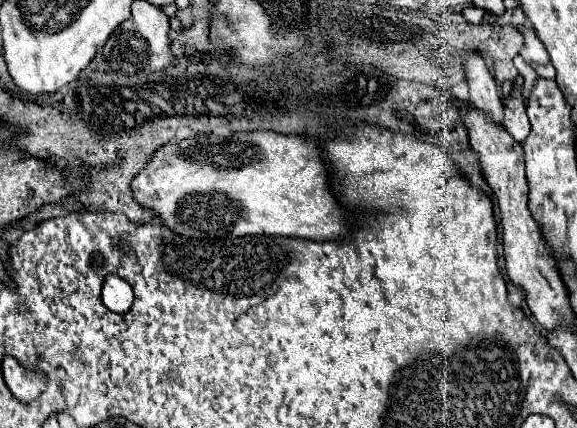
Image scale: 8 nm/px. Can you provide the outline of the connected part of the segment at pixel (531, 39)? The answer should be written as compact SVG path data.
M518 26L518 28L520 28L520 32L522 32L522 34L524 34L524 38L526 38L526 46L522 48L520 56L522 56L522 58L532 66L532 68L550 64L548 52L546 52L546 50L544 50L544 46L540 44L540 40L536 38L534 30L532 30L532 28L526 28L526 26Z

